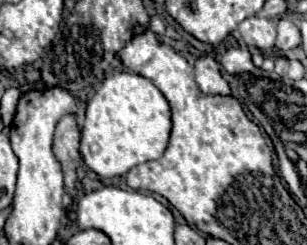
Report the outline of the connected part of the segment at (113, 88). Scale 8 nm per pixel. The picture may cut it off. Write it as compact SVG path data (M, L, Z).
M115 73L103 81L87 103L81 129L81 157L101 177L121 177L131 167L159 159L167 147L171 111L163 93L145 77Z

